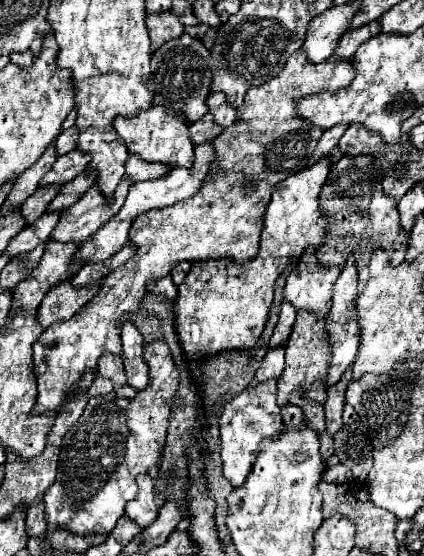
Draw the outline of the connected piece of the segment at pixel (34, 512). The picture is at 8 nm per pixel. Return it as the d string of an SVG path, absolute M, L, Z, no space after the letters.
M36 500L32 508L28 510L26 516L26 532L30 536L42 536L46 532L46 522L44 522L44 504L42 500Z

